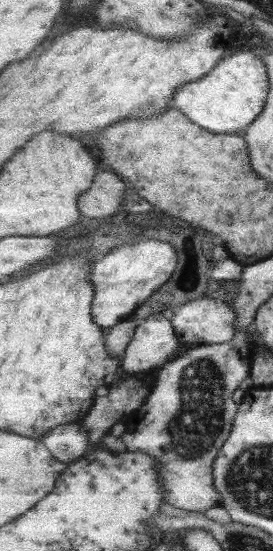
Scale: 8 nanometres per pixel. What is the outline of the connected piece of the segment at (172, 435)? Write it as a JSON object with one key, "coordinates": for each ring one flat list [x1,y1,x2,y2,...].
{"coordinates":[[236,332,233,344,211,344,193,348,162,366,143,409,137,409,127,417,127,429,121,439,127,451,149,454,158,462,158,472,166,490,165,503,185,511,206,511,222,506,221,495,214,485,214,462,231,434,239,408,233,400,233,392,245,378,250,378,255,353,247,332]]}

